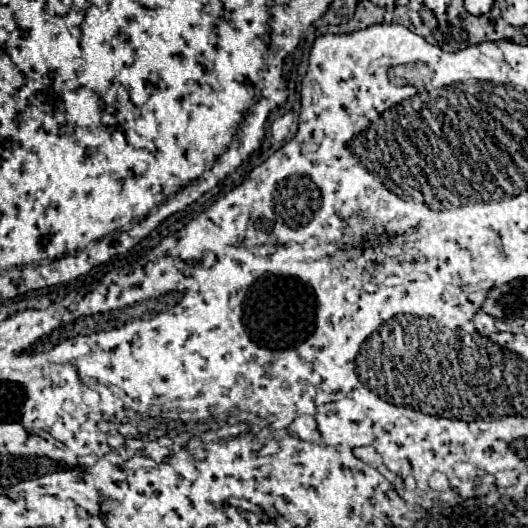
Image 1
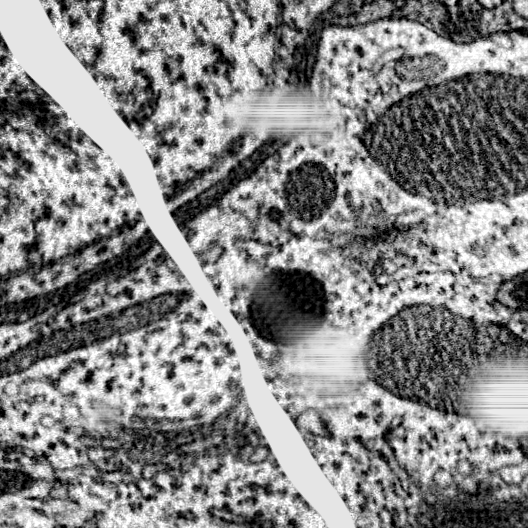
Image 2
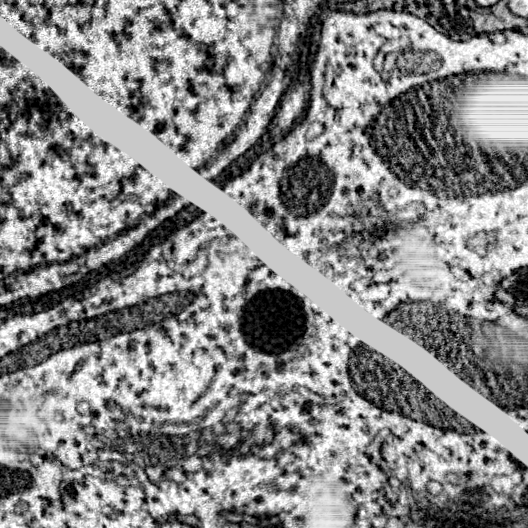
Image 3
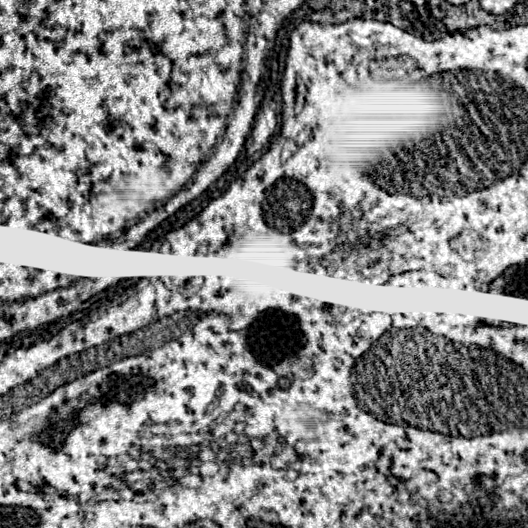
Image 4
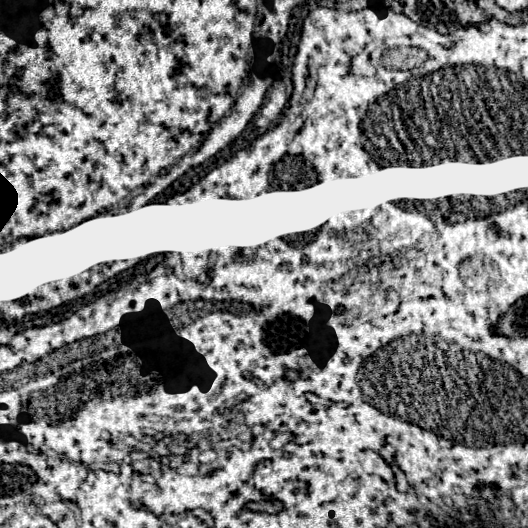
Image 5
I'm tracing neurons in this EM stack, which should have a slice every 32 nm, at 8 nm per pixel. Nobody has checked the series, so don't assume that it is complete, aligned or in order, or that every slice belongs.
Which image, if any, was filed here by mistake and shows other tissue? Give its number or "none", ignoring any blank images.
none

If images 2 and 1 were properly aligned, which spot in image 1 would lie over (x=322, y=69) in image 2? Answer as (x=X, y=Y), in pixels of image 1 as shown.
(x=313, y=76)

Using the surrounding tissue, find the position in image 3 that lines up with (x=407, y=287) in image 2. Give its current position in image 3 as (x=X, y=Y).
(x=404, y=284)

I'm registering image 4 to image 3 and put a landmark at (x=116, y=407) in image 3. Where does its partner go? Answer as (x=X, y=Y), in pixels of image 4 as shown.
(x=125, y=430)

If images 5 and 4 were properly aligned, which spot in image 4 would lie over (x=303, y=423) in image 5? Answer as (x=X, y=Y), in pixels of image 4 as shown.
(x=302, y=439)

